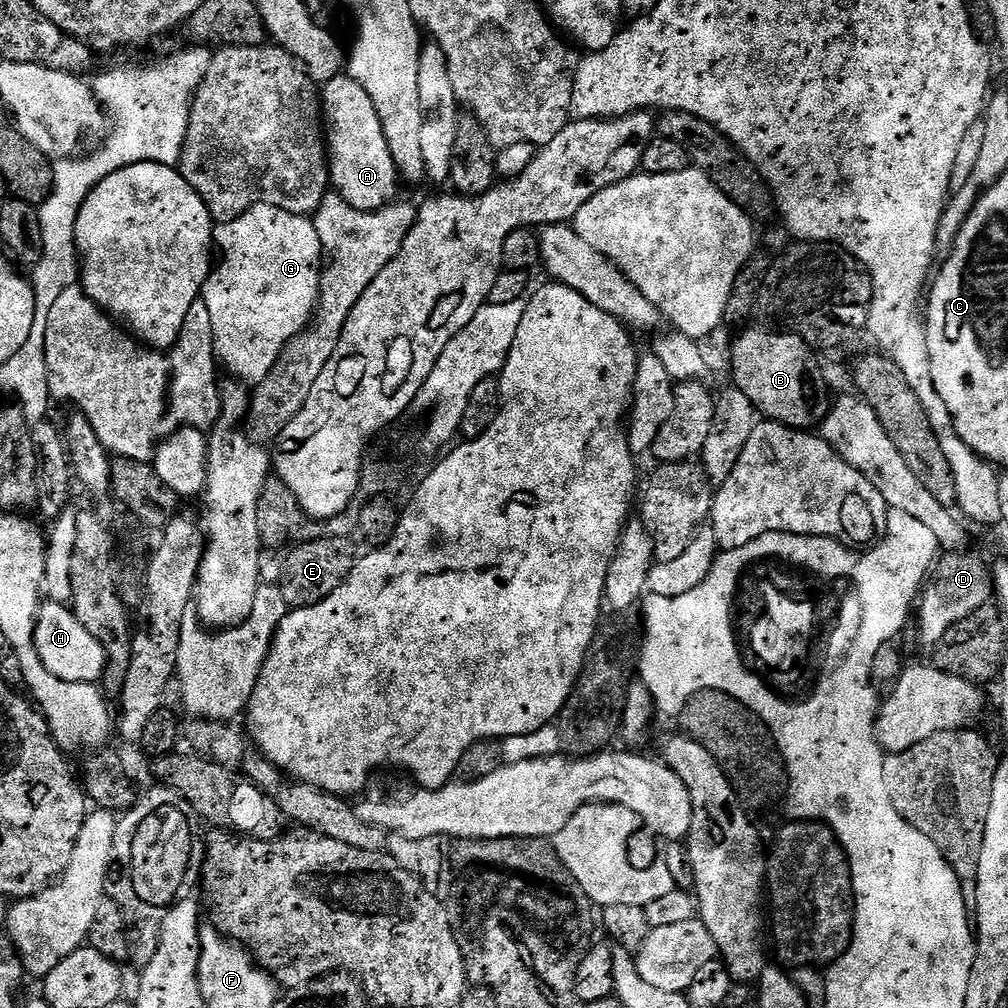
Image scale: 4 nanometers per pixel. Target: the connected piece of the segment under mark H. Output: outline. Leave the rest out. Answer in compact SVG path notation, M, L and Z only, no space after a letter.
M41 603L40 613L36 616L36 649L46 670L66 682L96 684L104 675L104 667L108 665L98 638L94 638L94 634L90 634L90 630L78 622L67 603Z

